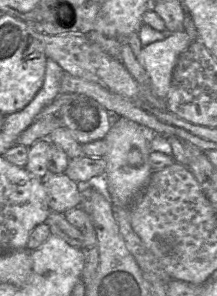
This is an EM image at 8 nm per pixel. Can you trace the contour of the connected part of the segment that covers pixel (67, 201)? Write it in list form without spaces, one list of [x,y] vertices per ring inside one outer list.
[[[47,173],[41,178],[48,206],[51,211],[63,214],[81,205],[80,184],[71,180],[65,173]]]

